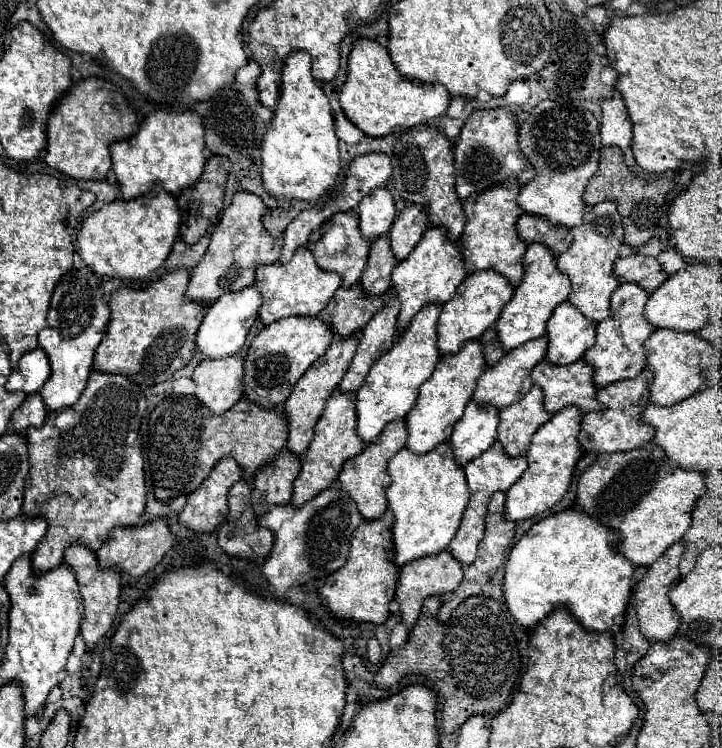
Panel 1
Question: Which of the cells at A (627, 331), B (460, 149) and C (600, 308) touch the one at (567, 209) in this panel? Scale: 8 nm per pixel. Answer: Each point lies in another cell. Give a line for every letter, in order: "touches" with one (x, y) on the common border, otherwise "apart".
A: apart
B: touches (524, 156)
C: touches (582, 220)

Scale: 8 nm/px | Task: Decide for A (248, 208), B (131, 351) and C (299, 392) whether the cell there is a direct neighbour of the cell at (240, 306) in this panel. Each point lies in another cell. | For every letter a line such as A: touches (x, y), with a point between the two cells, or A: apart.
A: touches (228, 292)
B: touches (197, 331)
C: apart

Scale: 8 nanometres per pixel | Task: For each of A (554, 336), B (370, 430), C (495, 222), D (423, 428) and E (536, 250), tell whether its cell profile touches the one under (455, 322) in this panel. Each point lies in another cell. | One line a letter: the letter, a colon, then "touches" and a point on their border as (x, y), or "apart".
A: apart
B: touches (437, 333)
C: touches (496, 272)
D: touches (460, 348)
E: touches (503, 307)

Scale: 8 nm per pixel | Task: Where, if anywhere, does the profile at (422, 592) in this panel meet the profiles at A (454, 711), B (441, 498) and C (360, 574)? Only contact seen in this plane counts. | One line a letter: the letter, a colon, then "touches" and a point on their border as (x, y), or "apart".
A: touches (420, 610)
B: touches (422, 558)
C: touches (396, 583)

